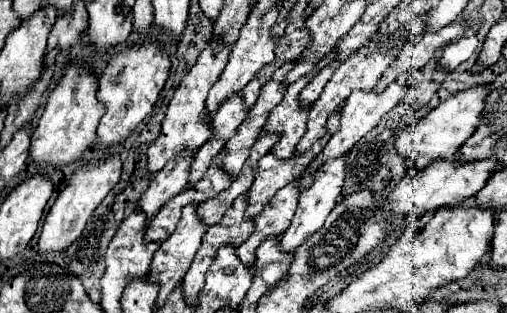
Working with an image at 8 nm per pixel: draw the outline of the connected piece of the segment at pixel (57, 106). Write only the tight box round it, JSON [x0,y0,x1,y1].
[29,65,101,167]

